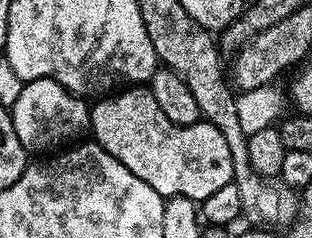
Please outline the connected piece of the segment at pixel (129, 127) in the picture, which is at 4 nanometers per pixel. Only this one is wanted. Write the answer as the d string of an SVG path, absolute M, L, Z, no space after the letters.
M132 85L107 97L97 98L90 107L90 131L96 134L93 135L95 142L106 149L106 153L122 161L122 165L126 165L134 177L142 177L150 189L165 197L184 195L193 201L202 201L210 197L210 193L222 189L222 185L233 182L234 161L230 157L230 145L226 145L226 137L222 137L214 125L203 121L185 127L170 121L170 117L162 113L158 101L154 101L151 90L143 86Z

